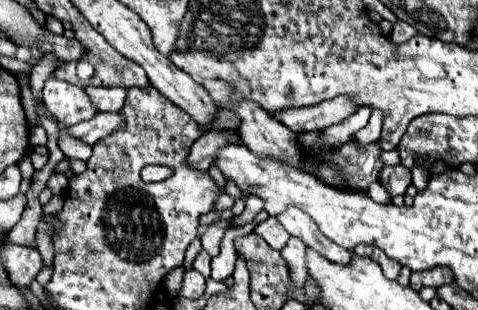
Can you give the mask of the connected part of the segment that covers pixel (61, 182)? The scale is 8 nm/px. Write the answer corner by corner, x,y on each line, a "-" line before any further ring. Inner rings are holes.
54,172
54,174
48,178
46,188
50,188
50,192
52,192
52,194
64,194
64,192
66,192
66,188
68,188
68,178
66,178
64,174

